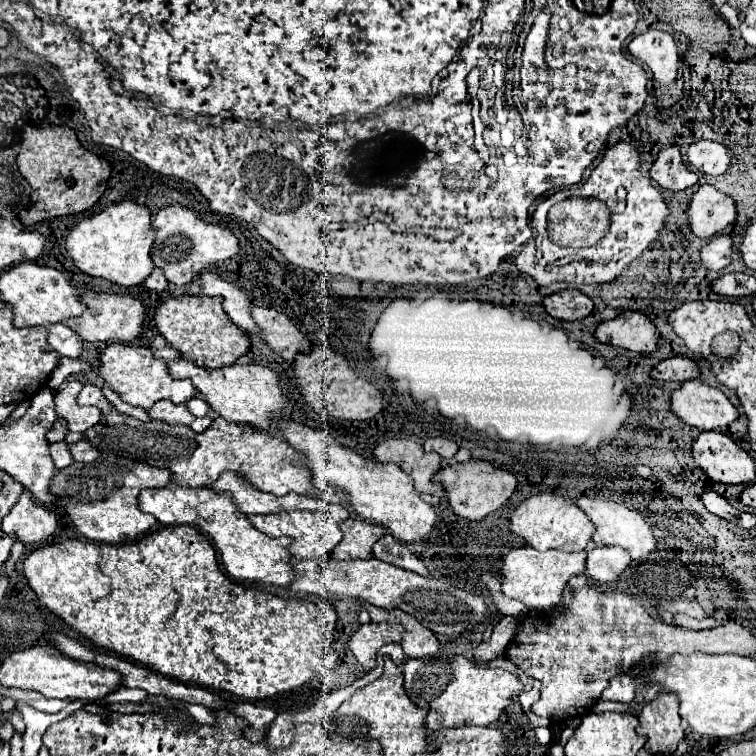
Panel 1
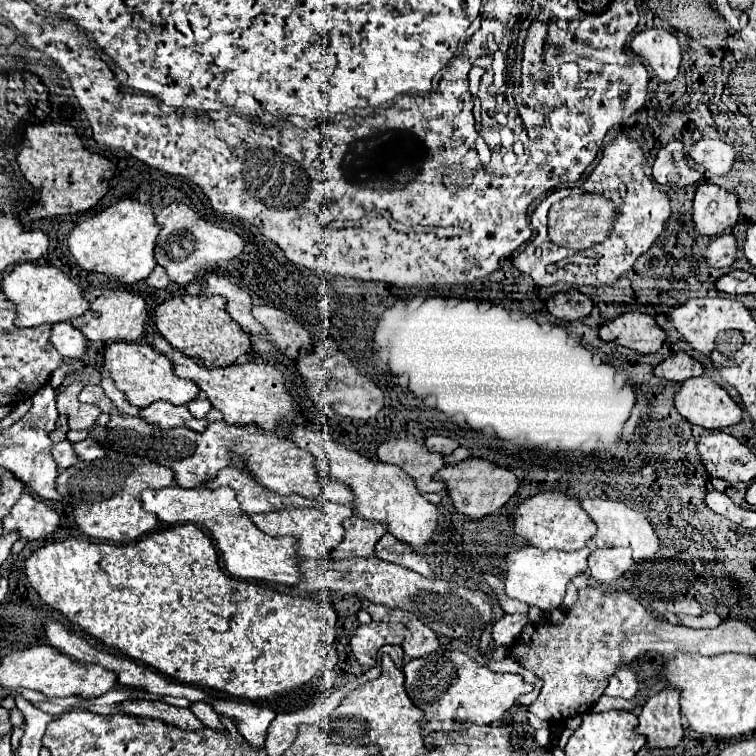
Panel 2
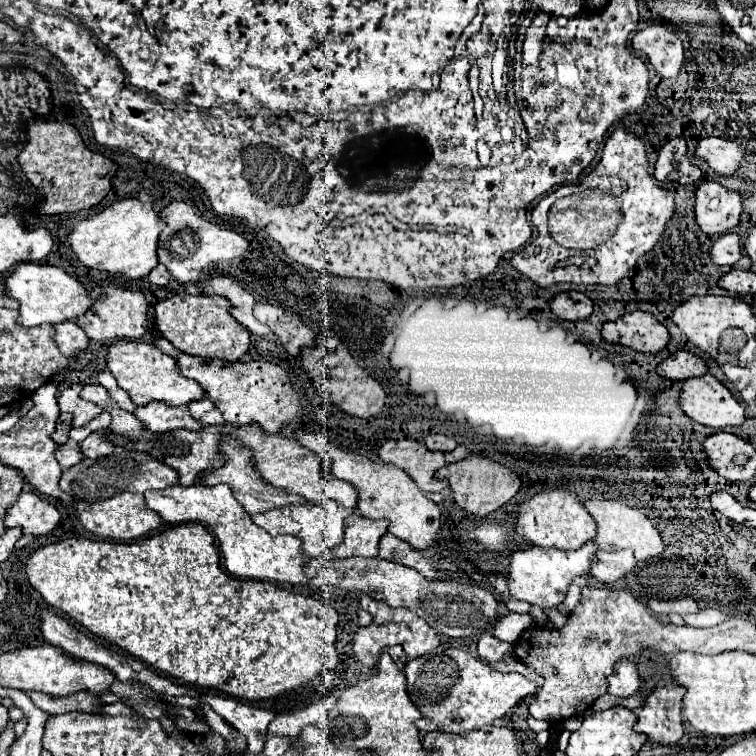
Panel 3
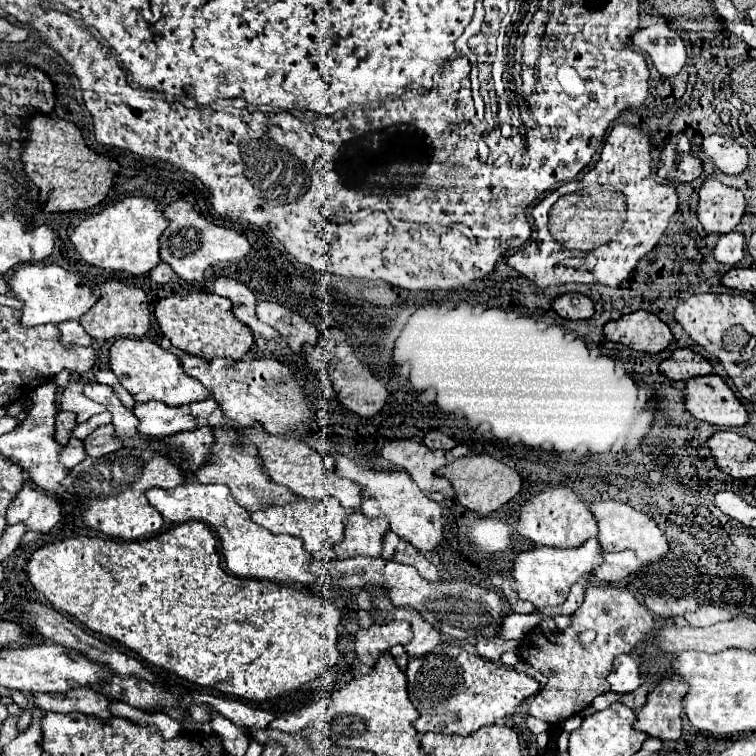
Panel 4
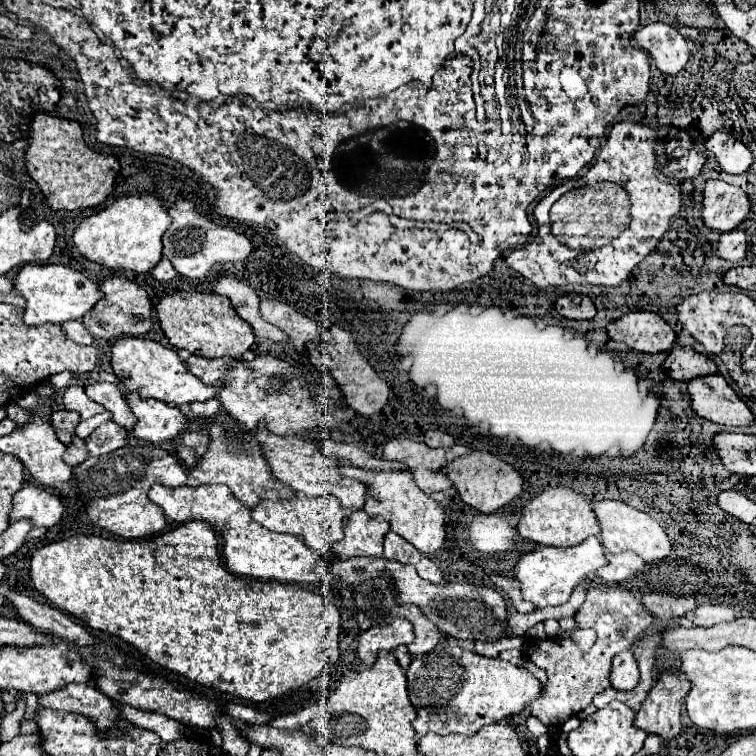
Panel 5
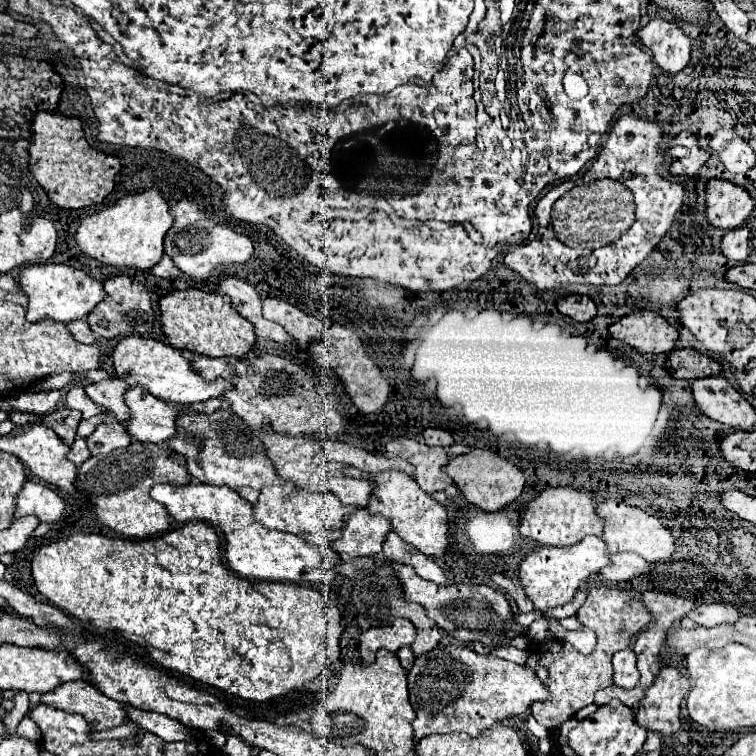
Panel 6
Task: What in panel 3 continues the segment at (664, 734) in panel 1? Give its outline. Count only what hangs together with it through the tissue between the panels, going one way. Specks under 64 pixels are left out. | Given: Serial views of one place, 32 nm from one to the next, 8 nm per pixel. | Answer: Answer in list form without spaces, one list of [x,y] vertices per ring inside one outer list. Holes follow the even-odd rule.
[[[666,684],[648,694],[646,704],[638,712],[636,732],[644,732],[650,742],[660,744],[678,744],[682,738],[682,708],[680,700],[684,688],[678,684]]]

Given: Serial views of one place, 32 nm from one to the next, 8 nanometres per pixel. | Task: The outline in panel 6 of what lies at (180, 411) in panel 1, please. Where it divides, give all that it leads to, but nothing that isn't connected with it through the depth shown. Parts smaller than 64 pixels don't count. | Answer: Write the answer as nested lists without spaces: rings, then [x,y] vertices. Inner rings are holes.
[[[128,388],[124,392],[124,402],[130,408],[130,418],[122,426],[140,442],[160,444],[174,436],[174,416],[176,408],[168,402],[158,400],[142,388]]]

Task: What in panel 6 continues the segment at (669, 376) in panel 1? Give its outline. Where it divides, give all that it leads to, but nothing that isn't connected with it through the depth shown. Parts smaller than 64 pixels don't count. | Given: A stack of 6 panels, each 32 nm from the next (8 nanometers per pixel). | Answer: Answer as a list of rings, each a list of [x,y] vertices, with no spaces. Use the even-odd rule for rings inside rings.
[[[674,348],[668,354],[666,368],[674,378],[686,378],[686,380],[698,380],[704,376],[718,376],[722,374],[722,364],[714,358],[700,354],[692,348]]]

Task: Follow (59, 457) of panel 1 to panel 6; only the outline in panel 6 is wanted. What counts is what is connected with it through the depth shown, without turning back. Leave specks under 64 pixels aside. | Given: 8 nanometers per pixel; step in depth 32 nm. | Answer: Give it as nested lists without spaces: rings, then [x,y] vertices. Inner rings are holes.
[[[76,438],[74,444],[70,446],[70,454],[68,454],[68,460],[72,460],[76,466],[84,464],[88,458],[90,458],[90,452],[88,452],[88,446],[86,446],[86,438]]]

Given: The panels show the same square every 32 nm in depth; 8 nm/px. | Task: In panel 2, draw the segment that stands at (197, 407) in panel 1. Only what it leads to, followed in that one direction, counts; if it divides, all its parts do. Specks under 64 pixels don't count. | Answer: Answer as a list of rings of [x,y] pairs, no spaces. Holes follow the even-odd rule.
[[[192,400],[190,404],[187,404],[187,407],[192,412],[192,416],[204,418],[204,414],[212,408],[212,404],[210,404],[210,400]]]

